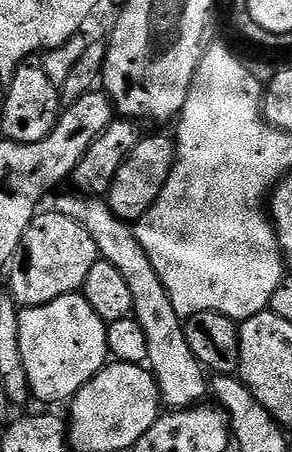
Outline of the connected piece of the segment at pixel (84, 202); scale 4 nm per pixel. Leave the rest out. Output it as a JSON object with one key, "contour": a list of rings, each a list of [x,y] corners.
{"contour":[[[69,191],[59,199],[56,212],[68,215],[68,219],[76,219],[92,239],[96,239],[101,260],[112,263],[120,275],[124,275],[128,288],[132,290],[134,312],[132,316],[144,327],[144,335],[148,338],[148,368],[158,381],[158,392],[162,394],[162,404],[167,410],[192,409],[205,402],[208,397],[208,373],[192,355],[192,347],[188,347],[184,319],[172,307],[172,299],[168,299],[168,291],[156,275],[156,267],[152,267],[152,259],[140,247],[133,228],[118,218],[110,210],[105,200],[79,195]]]}

